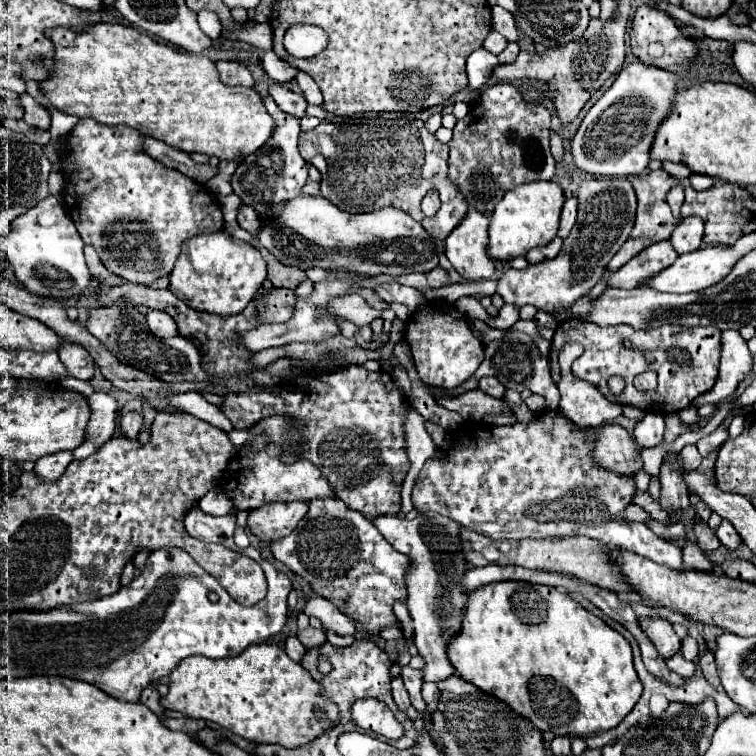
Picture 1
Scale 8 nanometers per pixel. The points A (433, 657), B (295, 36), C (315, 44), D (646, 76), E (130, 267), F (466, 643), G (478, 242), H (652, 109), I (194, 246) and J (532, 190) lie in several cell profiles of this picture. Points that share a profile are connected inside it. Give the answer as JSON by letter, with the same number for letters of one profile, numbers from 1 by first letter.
{"A":1,"B":2,"C":2,"D":3,"E":4,"F":5,"G":6,"H":3,"I":7,"J":8}

